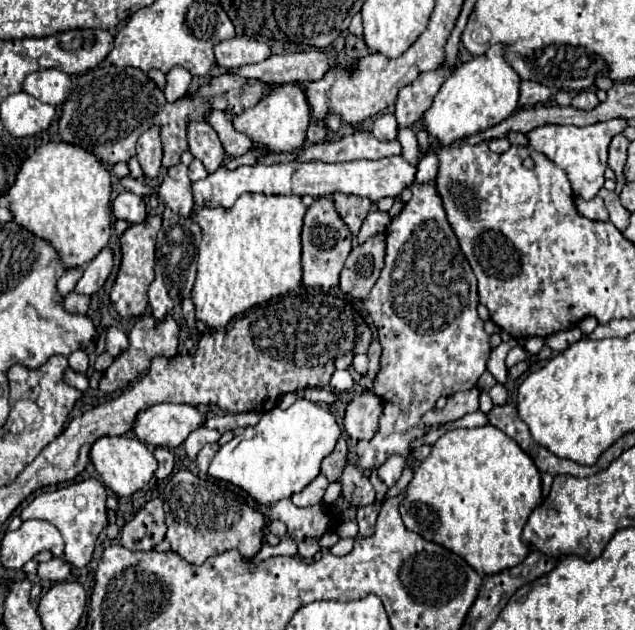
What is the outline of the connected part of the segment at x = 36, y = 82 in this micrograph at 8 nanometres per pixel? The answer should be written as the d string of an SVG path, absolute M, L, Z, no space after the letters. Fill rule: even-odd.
M40 69L26 77L22 91L56 107L68 99L70 77L60 69Z

